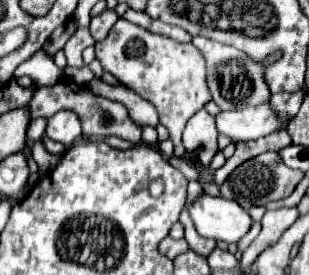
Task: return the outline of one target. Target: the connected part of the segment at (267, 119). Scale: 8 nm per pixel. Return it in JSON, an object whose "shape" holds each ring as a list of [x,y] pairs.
{"shape":[[[265,102],[261,106],[245,106],[245,108],[221,112],[217,116],[217,130],[221,134],[231,136],[235,142],[247,142],[277,130],[287,130],[287,124],[291,118],[293,116],[283,120],[273,110],[271,102]]]}

